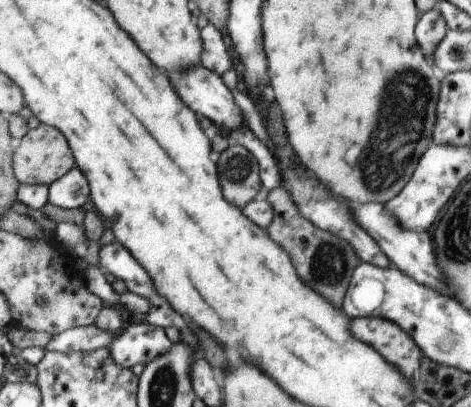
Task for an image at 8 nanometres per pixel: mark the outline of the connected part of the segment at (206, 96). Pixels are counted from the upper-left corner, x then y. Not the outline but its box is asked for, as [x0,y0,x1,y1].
[170,65,245,133]

